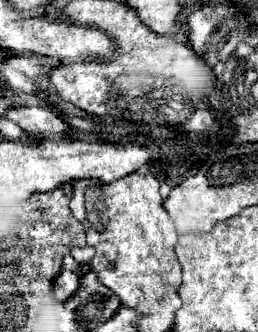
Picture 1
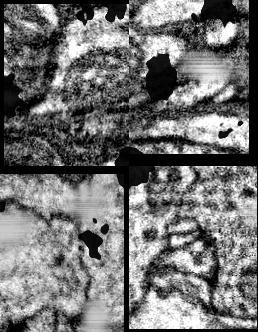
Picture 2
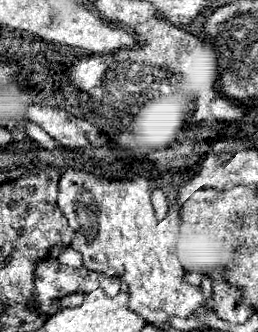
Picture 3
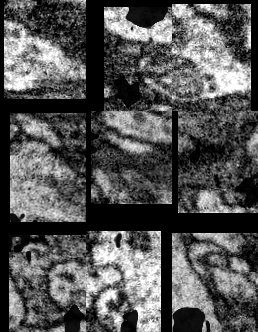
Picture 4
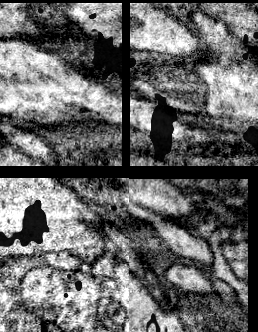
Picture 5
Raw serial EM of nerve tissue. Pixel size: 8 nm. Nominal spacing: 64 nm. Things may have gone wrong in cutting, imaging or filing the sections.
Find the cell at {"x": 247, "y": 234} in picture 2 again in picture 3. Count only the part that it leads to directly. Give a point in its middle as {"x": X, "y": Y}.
{"x": 18, "y": 222}

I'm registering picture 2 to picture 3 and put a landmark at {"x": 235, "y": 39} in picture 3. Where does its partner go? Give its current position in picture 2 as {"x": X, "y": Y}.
{"x": 20, "y": 34}

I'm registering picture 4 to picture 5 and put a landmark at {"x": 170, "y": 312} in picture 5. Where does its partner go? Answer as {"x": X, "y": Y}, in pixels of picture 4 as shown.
{"x": 198, "y": 299}

